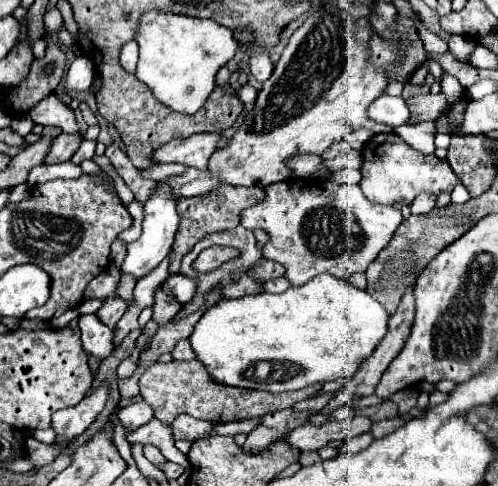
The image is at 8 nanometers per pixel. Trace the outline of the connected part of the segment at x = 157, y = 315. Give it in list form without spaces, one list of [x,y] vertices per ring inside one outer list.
[[[156,288],[156,294],[154,294],[154,320],[158,322],[158,326],[164,326],[170,322],[170,318],[178,312],[178,302],[174,298],[170,298],[168,294],[164,294],[162,288]]]

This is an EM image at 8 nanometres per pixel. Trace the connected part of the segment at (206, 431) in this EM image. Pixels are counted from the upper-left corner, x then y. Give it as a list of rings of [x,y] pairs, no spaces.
[[[178,416],[174,422],[172,422],[172,428],[174,428],[174,438],[176,440],[190,440],[190,442],[196,442],[196,440],[202,440],[202,438],[208,438],[214,424],[212,422],[202,422],[202,420],[194,420],[192,416]]]

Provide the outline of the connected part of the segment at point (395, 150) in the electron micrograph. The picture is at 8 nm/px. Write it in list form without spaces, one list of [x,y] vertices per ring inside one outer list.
[[[394,132],[372,136],[366,142],[362,156],[364,164],[362,164],[360,188],[364,196],[374,204],[384,204],[384,206],[392,206],[398,202],[410,204],[422,192],[438,196],[440,192],[452,192],[452,188],[458,184],[458,178],[454,176],[448,160],[440,160],[436,154],[422,154],[410,148]]]

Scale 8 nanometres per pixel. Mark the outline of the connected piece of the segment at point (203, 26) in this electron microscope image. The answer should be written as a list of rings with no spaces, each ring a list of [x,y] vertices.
[[[158,10],[142,14],[134,40],[138,44],[136,78],[142,80],[160,102],[180,114],[194,114],[202,108],[214,90],[216,72],[238,52],[230,30],[214,20]]]

